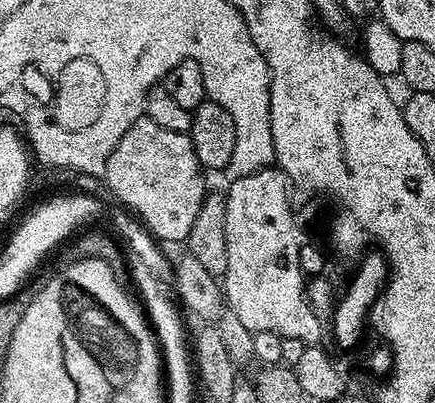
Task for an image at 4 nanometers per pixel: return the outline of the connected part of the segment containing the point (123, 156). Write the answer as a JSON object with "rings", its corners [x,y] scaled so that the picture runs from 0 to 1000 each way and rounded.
{"rings":[[[320,293],[271,347],[271,367],[253,377],[253,397],[244,407],[234,449],[248,459],[248,471],[294,521],[306,521],[310,538],[329,553],[352,591],[370,603],[414,600],[430,603],[437,586],[437,563],[455,536],[455,516],[464,516],[464,496],[474,479],[469,464],[471,424],[464,419],[455,387],[446,377],[446,357],[432,333],[418,328],[389,328],[384,318],[363,318],[354,298]]]}

